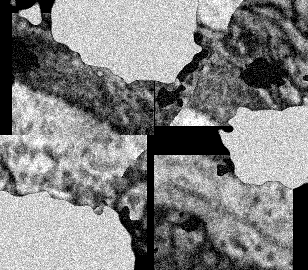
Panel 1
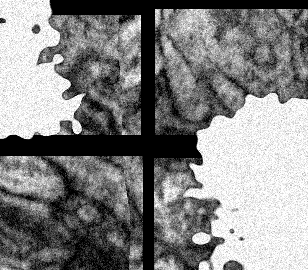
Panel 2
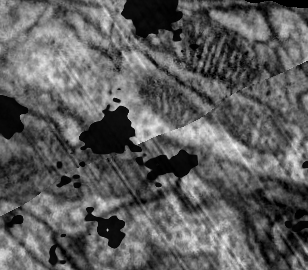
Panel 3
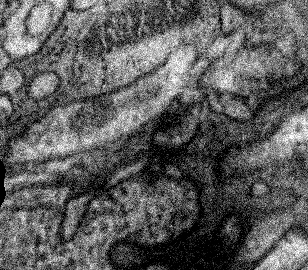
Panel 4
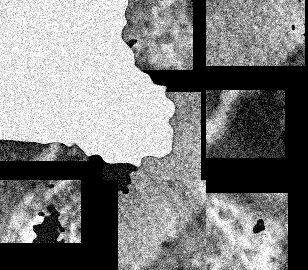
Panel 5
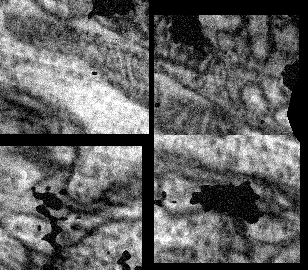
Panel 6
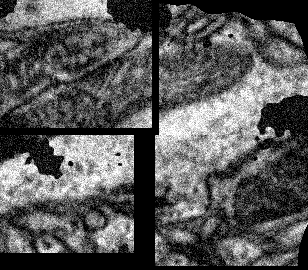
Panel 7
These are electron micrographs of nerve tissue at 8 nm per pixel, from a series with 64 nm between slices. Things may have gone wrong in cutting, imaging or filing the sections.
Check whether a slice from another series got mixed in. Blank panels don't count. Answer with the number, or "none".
5

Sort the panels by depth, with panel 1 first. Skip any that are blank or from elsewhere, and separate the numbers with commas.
1, 7, 6, 3, 4, 2

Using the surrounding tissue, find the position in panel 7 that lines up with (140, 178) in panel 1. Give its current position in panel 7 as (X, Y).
(79, 219)

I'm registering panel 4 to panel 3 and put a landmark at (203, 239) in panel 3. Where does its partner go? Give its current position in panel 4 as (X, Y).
(134, 231)

